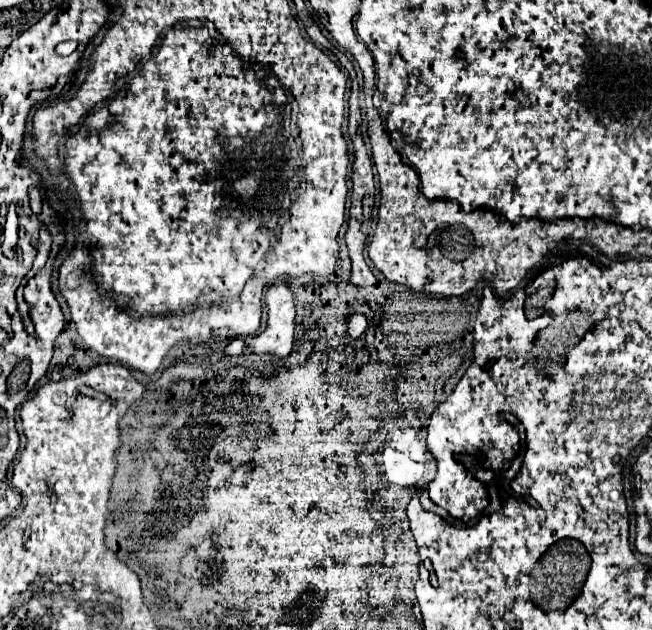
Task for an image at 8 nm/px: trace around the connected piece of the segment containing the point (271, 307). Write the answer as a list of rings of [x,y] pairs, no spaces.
[[[276,280],[264,296],[268,324],[266,330],[250,340],[254,352],[272,352],[278,358],[286,358],[292,352],[294,340],[294,302],[288,282]]]

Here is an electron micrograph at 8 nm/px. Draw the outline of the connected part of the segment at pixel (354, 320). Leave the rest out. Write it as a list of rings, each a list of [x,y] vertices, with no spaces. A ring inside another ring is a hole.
[[[360,314],[348,318],[348,334],[350,334],[352,338],[360,338],[360,336],[366,332],[366,326],[368,326],[368,322],[366,322],[366,318],[360,316]]]

